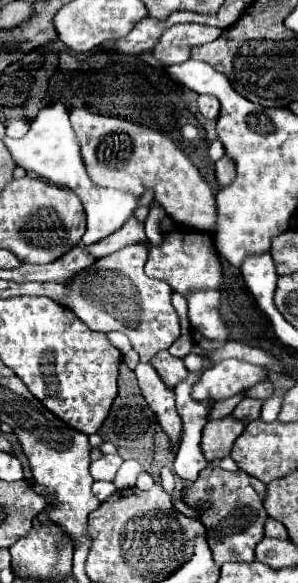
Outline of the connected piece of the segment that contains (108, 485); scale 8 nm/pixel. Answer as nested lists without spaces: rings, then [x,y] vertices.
[[[95,482],[95,484],[93,484],[93,492],[95,492],[95,496],[97,496],[101,502],[105,502],[115,490],[117,490],[117,488],[115,488],[113,482]]]

